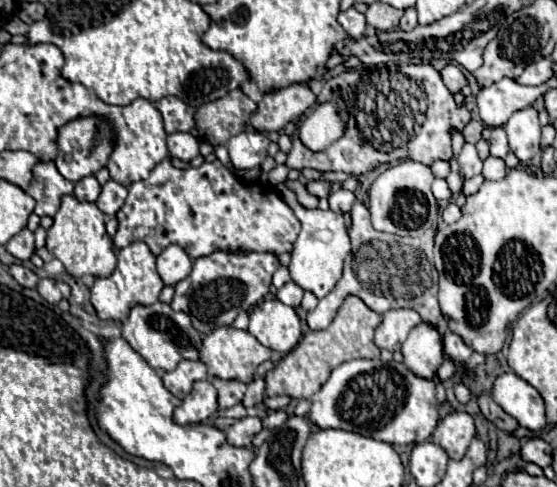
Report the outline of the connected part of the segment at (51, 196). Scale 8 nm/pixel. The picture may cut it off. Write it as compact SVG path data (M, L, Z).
M39 161L33 167L33 179L27 193L35 199L35 213L39 217L49 215L53 217L59 209L59 201L63 195L73 193L73 183L67 181L55 167L53 161L43 163Z

